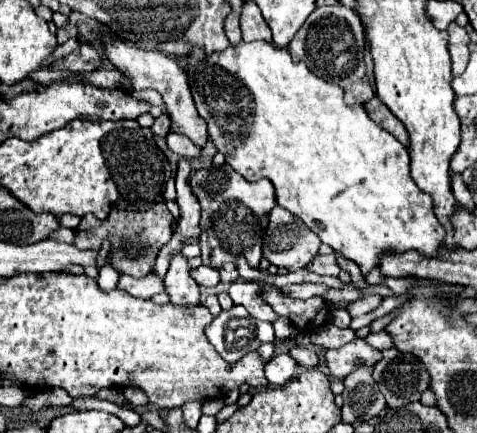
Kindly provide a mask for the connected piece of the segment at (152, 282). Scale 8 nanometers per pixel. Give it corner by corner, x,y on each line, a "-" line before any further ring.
154,273
146,275
144,279
134,279
130,275
120,275
118,281
118,289
124,289
126,293
130,293
132,297
140,297
140,299
150,299
156,293
164,292
164,283
160,277
156,277

